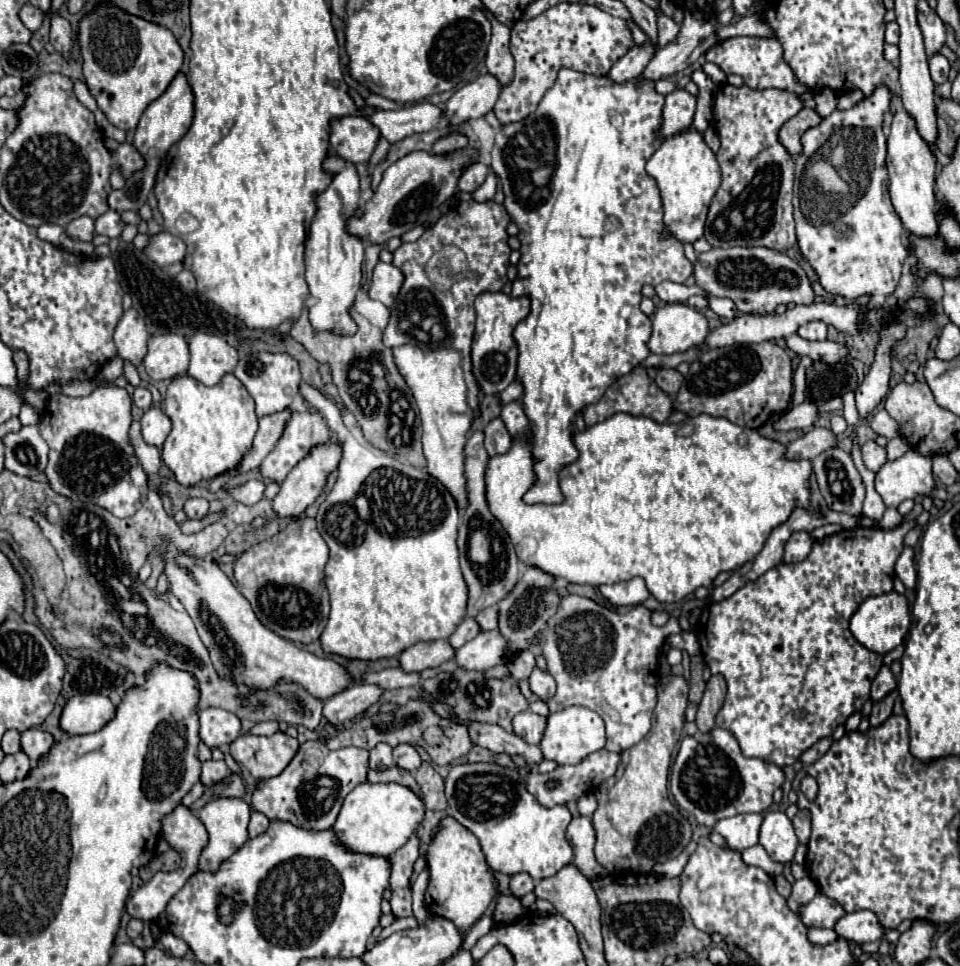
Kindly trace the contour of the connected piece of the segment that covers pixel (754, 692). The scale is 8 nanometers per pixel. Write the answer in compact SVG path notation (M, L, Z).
M911 519L907 523L901 523L901 525L893 527L893 529L881 529L881 527L869 527L869 529L855 527L855 529L849 529L849 531L843 529L837 535L813 541L813 549L811 549L811 553L807 555L805 561L795 563L795 565L781 563L781 565L769 569L757 581L747 583L743 589L733 593L729 599L723 599L719 603L711 603L701 611L699 623L695 627L695 635L697 635L699 645L701 645L703 659L705 659L707 667L711 669L713 675L723 675L725 681L727 681L727 697L725 697L725 703L723 703L723 707L721 707L721 711L717 715L715 725L721 727L721 729L727 729L729 733L733 733L733 737L737 739L737 743L741 747L741 753L745 757L757 757L757 759L775 763L777 767L793 765L801 757L803 751L807 751L819 739L831 737L833 731L839 725L845 725L847 719L853 713L861 711L861 707L869 701L871 683L873 683L875 675L879 673L879 669L883 665L883 657L873 653L873 651L869 653L869 649L865 649L861 643L857 643L857 639L849 631L849 619L851 619L851 613L855 613L855 609L861 605L863 599L867 599L871 595L893 591L893 579L895 579L895 569L893 567L895 567L895 561L897 561L899 553L903 551L903 539L905 539L907 531L911 531L913 527L915 527L915 519Z

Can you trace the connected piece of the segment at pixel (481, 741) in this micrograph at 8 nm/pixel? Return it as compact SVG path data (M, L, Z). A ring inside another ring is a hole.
M473 723L469 729L475 745L487 747L493 753L507 753L507 755L521 755L525 757L527 765L537 767L543 761L543 753L537 745L525 743L521 737L503 731L499 725L485 725L485 723Z

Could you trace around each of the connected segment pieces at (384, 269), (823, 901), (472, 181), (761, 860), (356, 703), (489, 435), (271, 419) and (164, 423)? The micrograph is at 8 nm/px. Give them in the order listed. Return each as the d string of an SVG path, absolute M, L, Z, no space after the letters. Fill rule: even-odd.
M379 261L375 265L373 279L371 279L371 285L369 285L369 297L391 307L401 285L403 285L403 273L397 267L393 267L391 263Z
M817 893L817 897L811 903L805 903L799 907L799 919L805 927L833 927L835 921L845 915L843 907L829 897L823 897L823 893Z
M479 161L467 165L467 167L463 169L461 177L459 177L457 187L459 187L461 191L469 191L469 193L473 193L473 191L485 181L487 171L489 171L489 169L487 169L483 163L479 163Z
M753 845L753 847L747 847L747 849L743 849L743 851L739 851L739 855L741 855L741 859L747 863L747 865L753 865L753 867L761 867L763 871L767 871L767 873L771 873L773 877L779 873L783 873L783 865L779 865L779 863L771 863L771 859L769 859L769 855L767 855L767 851L761 847L761 845Z
M353 683L351 687L347 687L341 693L333 695L325 703L323 715L331 723L343 723L343 721L349 721L349 719L365 713L381 697L383 697L383 689L379 685Z
M499 417L493 419L493 421L483 429L483 433L485 433L485 449L487 449L489 457L503 455L503 453L507 453L507 451L511 449L511 445L513 445L513 439L511 439L511 435L507 433L503 421L499 421Z
M285 409L267 417L259 419L259 431L255 435L251 453L247 453L247 457L243 457L243 465L239 465L239 473L245 473L249 469L255 469L261 465L261 461L273 451L273 447L279 443L289 419L291 419L293 411Z
M151 407L141 417L141 431L143 431L143 439L149 445L155 445L157 449L161 449L161 445L165 443L171 431L171 419L163 413L161 407Z

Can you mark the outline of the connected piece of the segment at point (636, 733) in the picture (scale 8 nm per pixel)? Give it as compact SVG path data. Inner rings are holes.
M579 595L563 597L559 613L551 617L547 633L539 637L549 673L557 681L557 693L547 707L551 713L571 705L593 709L605 721L607 751L621 753L639 743L651 729L651 715L657 703L655 663L661 645L673 633L681 633L675 617L663 627L651 623L645 605L621 615Z

